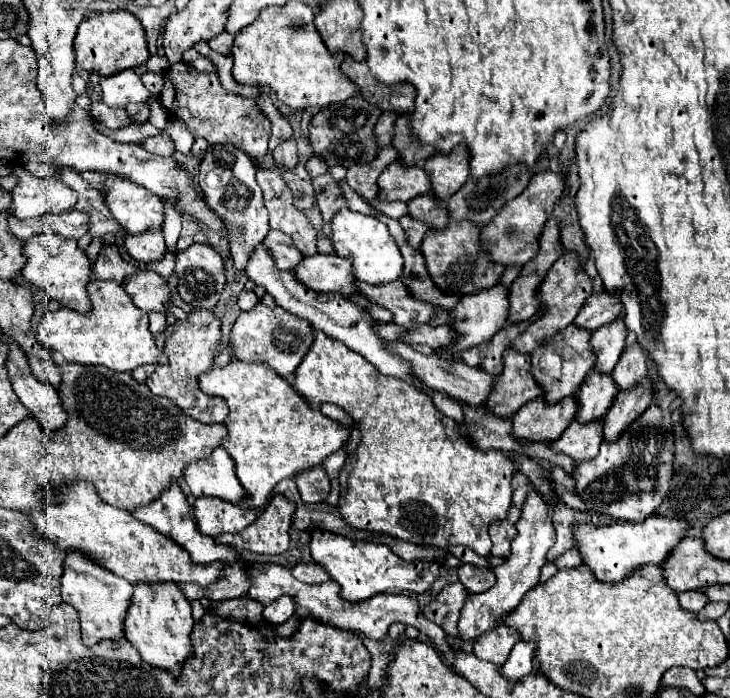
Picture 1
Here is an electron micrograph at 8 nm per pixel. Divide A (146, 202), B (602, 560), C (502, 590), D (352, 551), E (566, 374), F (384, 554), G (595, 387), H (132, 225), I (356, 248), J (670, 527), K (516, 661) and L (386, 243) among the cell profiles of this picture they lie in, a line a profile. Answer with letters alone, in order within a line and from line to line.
A H
B J
C
D F
E
G
I L
K

